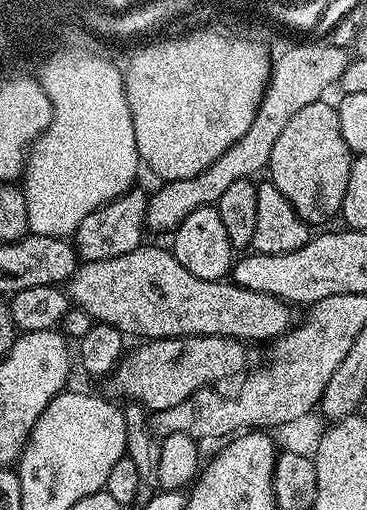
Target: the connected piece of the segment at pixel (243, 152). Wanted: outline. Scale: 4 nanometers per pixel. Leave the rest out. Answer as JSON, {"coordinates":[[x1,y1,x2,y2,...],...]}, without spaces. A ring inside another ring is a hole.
{"coordinates":[[332,43,326,45,293,45,290,49,285,49,281,54,276,54,271,65,269,82,265,88,265,94,261,100,259,111,255,111,255,119,251,119,251,127,243,134,243,139,239,139,211,167,199,171,191,179,179,179,178,181,166,181,158,184,158,189,154,193,148,194,149,206,145,212,145,223,150,230,166,229,172,231,176,229,191,211,199,207,208,205,216,206,219,195,231,187,238,179,244,177,252,178,253,173,257,173,266,168,271,159,271,150,275,148,275,143,279,135,283,132,283,127,291,123,295,111,307,107,311,103,322,100,326,96,325,92,329,88,336,86,340,82,343,71,349,66,351,53,348,48]]}

